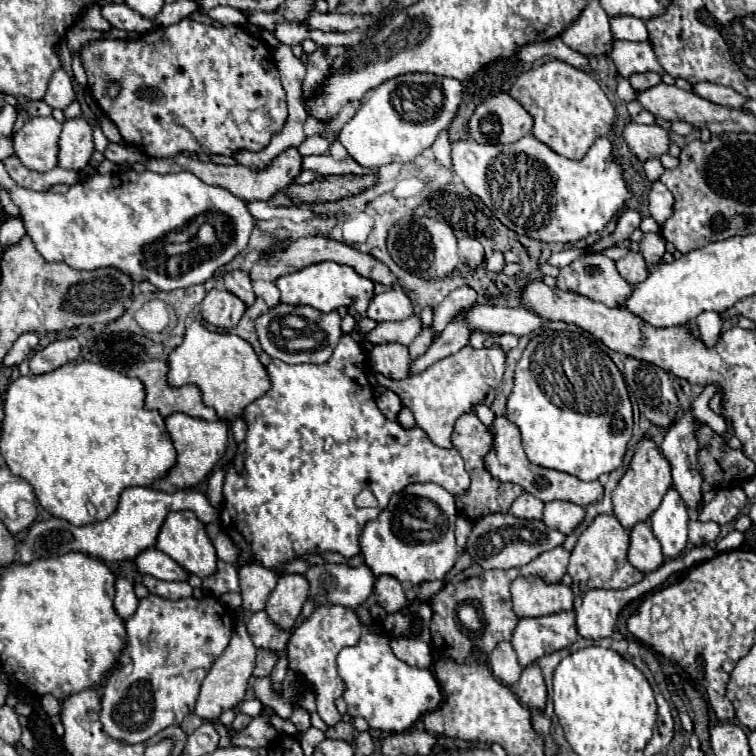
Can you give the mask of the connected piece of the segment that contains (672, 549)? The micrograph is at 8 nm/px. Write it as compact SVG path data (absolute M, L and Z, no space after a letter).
M670 488L650 516L650 526L658 542L662 544L662 554L666 558L680 556L688 546L688 512L674 488Z

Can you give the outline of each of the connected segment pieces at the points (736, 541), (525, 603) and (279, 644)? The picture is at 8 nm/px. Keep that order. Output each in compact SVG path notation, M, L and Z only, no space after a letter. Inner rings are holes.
M734 530L734 532L730 532L726 538L722 538L722 540L716 544L716 550L718 550L718 552L736 550L736 548L740 548L740 544L742 544L742 542L744 542L744 532Z
M520 576L510 586L518 618L538 618L574 608L574 594L564 584L546 584L538 576Z
M260 610L256 614L252 614L248 620L246 620L246 626L248 626L248 632L250 632L250 638L254 642L256 648L268 648L268 650L274 650L276 654L282 654L290 634L288 630L280 630L278 626L274 626L266 612Z

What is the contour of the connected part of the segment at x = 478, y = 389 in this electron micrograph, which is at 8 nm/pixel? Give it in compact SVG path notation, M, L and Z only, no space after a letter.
M466 344L460 352L448 356L448 358L442 358L440 362L432 364L428 370L420 372L420 374L414 374L414 376L408 376L404 380L392 380L392 378L384 378L382 374L376 374L376 382L384 388L390 388L394 390L400 398L402 398L402 404L408 406L416 418L416 424L428 434L428 438L440 446L440 448L452 448L452 432L454 432L454 424L456 420L470 412L474 406L478 406L490 390L494 390L500 380L502 380L502 374L504 374L504 360L506 360L506 350L502 350L498 344L490 346L490 348L472 348L470 344Z

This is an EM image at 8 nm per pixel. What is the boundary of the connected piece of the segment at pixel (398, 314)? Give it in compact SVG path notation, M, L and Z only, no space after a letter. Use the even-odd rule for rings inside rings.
M400 286L388 288L386 292L374 296L374 300L370 302L370 308L368 308L368 318L376 320L376 322L406 320L412 314L414 314L412 300Z

